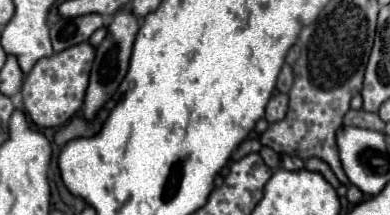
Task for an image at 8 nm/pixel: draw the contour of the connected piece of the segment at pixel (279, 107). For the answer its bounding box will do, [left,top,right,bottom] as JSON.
[265,94,289,124]

